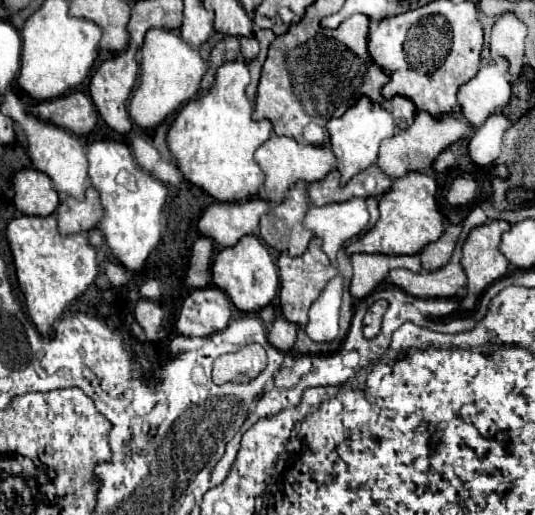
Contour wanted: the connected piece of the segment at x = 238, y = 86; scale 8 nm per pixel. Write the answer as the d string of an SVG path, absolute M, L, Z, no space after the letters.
M229 61L217 69L217 79L211 91L189 101L175 117L169 129L167 145L177 159L183 177L207 191L221 203L251 199L259 193L265 181L263 171L253 159L253 153L271 137L269 121L253 121L253 105L245 95L249 85L249 69L243 61Z

